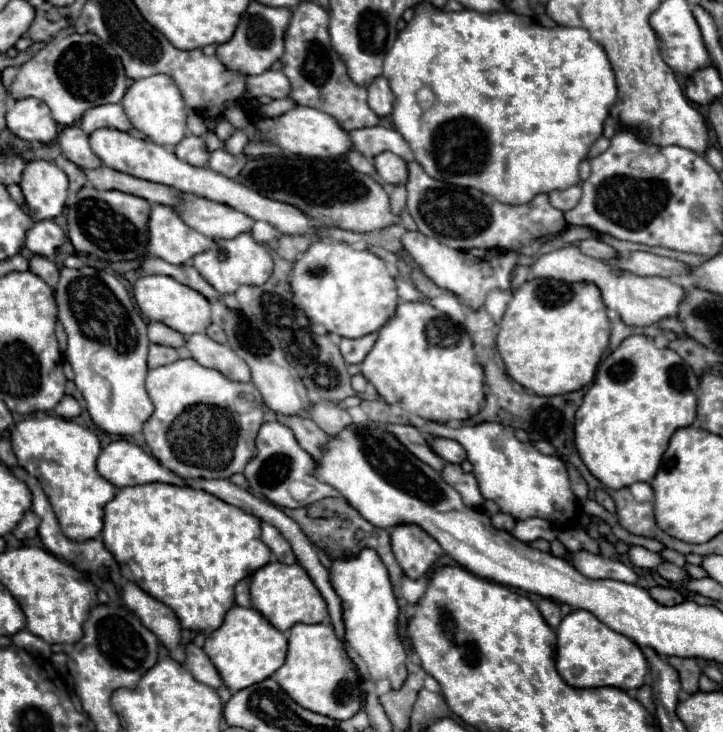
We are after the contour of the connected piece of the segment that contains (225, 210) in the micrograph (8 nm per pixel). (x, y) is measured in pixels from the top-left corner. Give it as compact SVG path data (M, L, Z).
M181 194L181 198L183 204L175 206L175 210L183 216L183 220L187 220L187 224L191 224L191 228L213 240L235 238L243 232L251 232L253 228L253 220L247 214L227 204L191 194Z

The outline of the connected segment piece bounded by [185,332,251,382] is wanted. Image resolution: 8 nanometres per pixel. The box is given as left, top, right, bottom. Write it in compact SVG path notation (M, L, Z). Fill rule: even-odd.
M205 332L187 336L185 348L201 366L213 368L233 382L251 382L251 370L247 368L247 362L239 358L227 344L211 340Z

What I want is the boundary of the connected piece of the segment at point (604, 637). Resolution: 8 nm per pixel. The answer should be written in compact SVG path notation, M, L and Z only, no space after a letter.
M575 610L561 620L557 628L555 664L561 678L573 688L613 686L619 690L633 690L641 688L647 678L647 660L641 648L587 610Z

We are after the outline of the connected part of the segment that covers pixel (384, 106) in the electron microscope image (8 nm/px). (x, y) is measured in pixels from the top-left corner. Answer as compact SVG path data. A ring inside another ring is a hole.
M383 76L375 78L373 84L367 88L367 92L369 92L369 106L371 106L371 110L377 116L381 116L381 118L391 116L393 104L395 104L395 94L391 92L387 80Z

